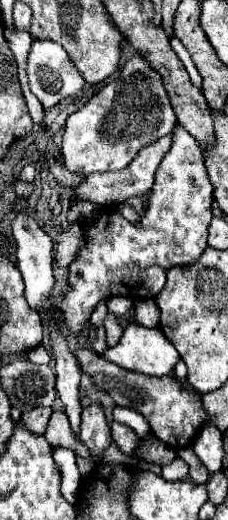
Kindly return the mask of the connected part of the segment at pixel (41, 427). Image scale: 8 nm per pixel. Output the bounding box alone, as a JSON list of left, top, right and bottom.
[18,408,52,434]

